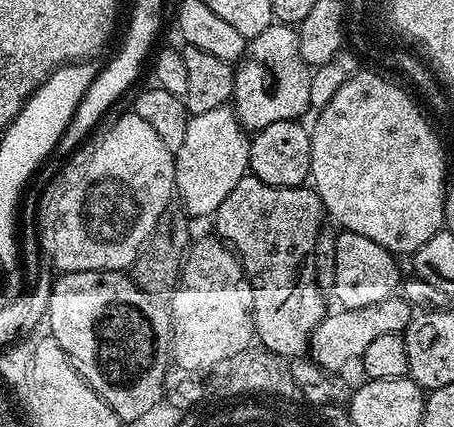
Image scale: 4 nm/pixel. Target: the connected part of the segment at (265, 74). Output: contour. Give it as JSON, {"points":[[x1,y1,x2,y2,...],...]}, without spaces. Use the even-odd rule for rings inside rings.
{"points":[[274,24,267,28,267,32,259,32,259,36,248,39,245,55,235,66,235,88,231,99,232,108,246,131,256,132,279,120,300,119,300,114,310,109,310,100,311,68,305,63,303,56,299,56,299,40,294,27]]}

